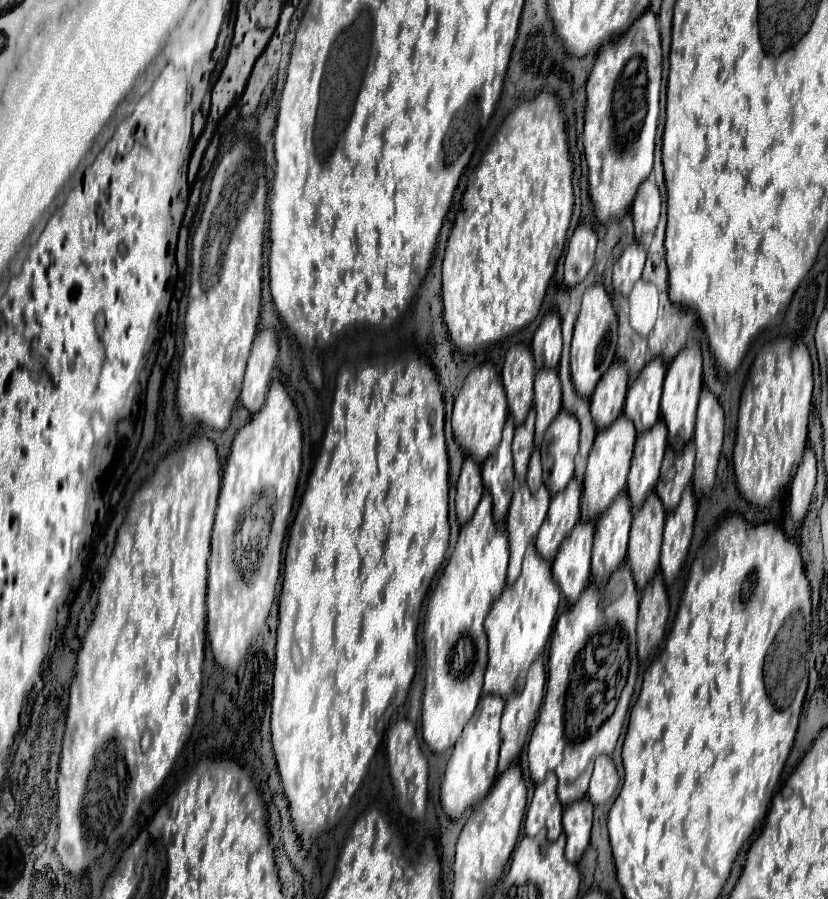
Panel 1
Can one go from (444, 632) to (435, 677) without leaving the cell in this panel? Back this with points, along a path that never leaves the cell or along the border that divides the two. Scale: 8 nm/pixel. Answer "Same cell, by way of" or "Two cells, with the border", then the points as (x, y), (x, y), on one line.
Same cell, by way of (438, 663)

